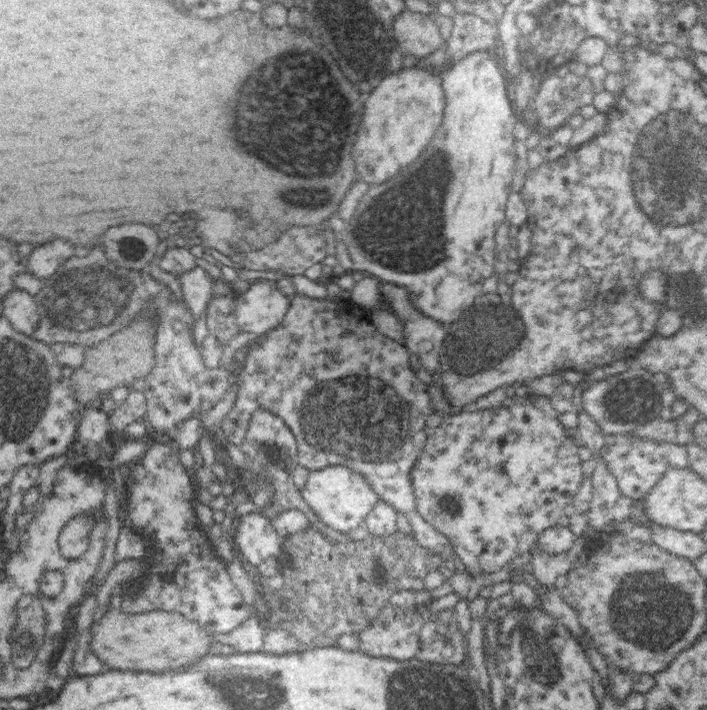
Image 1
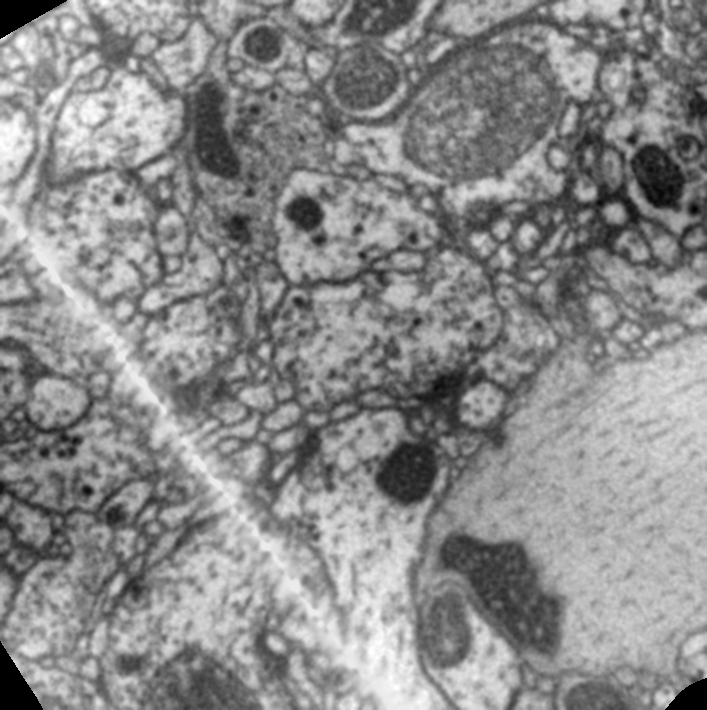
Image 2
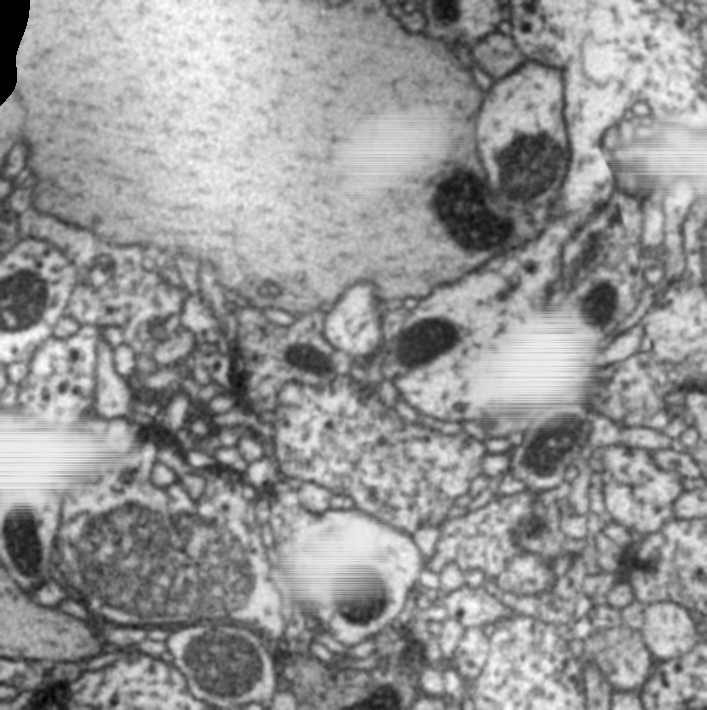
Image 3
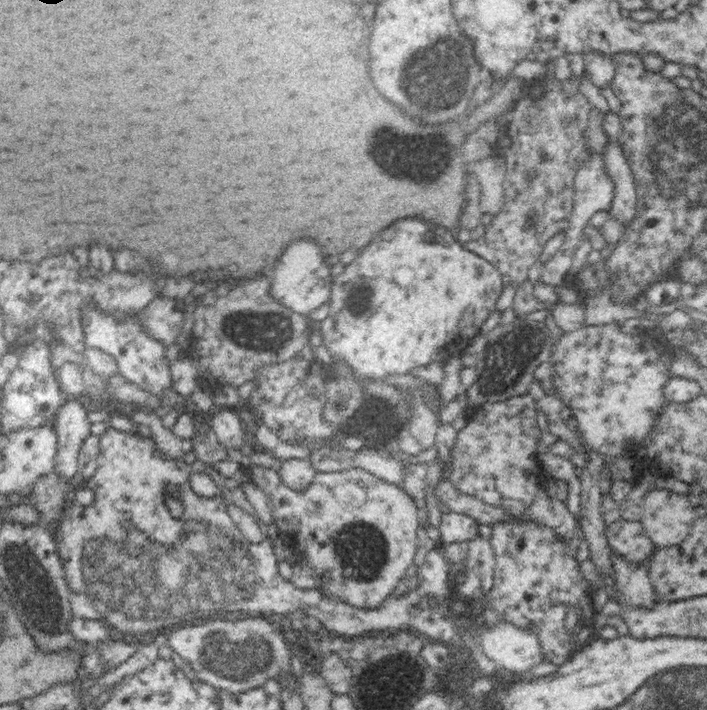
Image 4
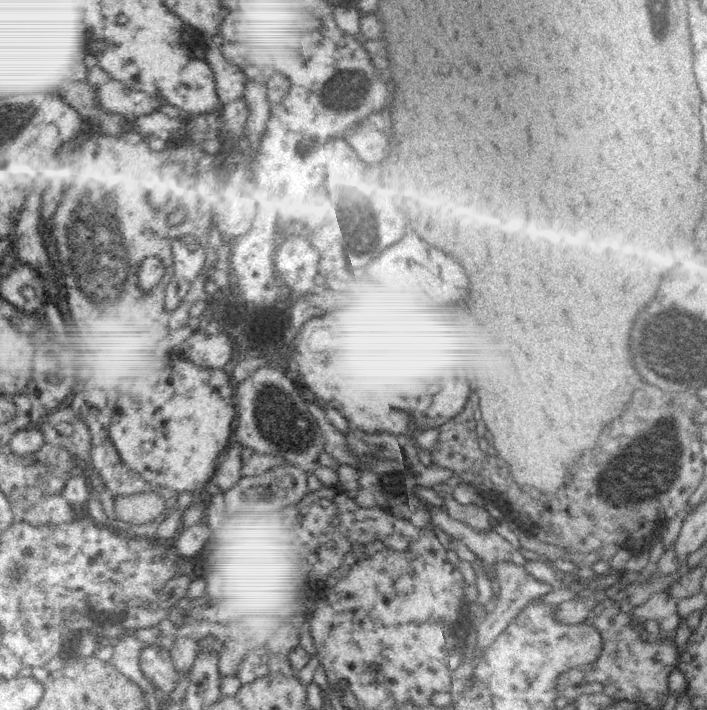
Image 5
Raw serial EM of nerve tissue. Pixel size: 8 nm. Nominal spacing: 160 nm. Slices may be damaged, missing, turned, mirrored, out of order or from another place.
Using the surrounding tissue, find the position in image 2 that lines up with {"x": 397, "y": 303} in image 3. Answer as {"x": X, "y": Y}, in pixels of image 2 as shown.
{"x": 459, "y": 461}

